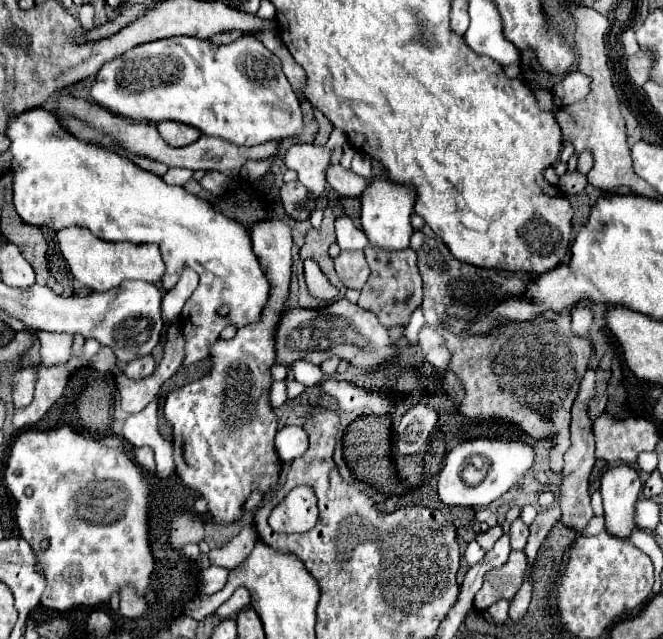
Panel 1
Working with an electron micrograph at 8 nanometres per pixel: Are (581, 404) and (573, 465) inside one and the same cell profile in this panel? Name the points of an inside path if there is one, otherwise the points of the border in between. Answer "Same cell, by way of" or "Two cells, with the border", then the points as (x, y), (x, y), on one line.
Same cell, by way of (578, 435)

